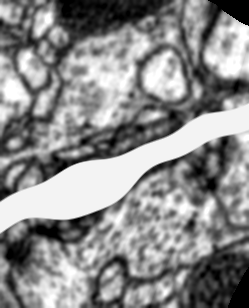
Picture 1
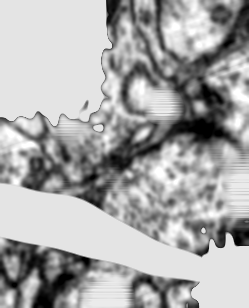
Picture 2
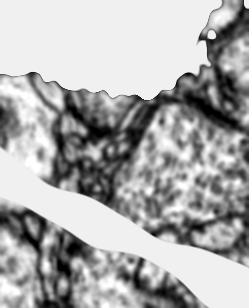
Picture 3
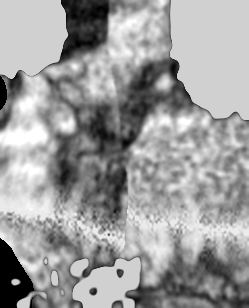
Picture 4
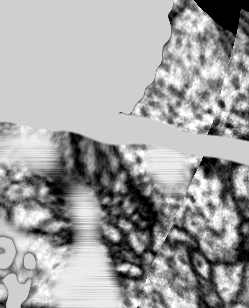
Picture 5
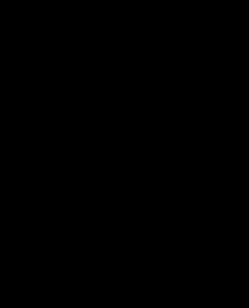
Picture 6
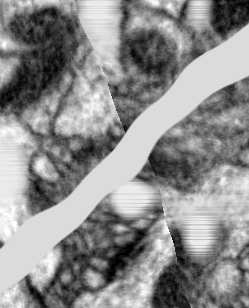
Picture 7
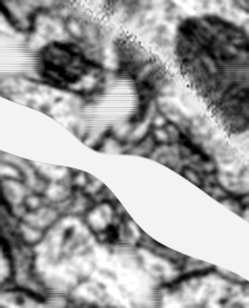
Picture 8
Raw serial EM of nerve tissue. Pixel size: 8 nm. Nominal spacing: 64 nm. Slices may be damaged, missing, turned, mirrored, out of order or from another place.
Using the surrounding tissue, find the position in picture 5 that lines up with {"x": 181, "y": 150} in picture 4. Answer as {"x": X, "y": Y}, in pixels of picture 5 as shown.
{"x": 164, "y": 113}

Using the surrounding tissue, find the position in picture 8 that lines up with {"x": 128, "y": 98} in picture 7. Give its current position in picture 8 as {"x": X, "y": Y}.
{"x": 99, "y": 83}

